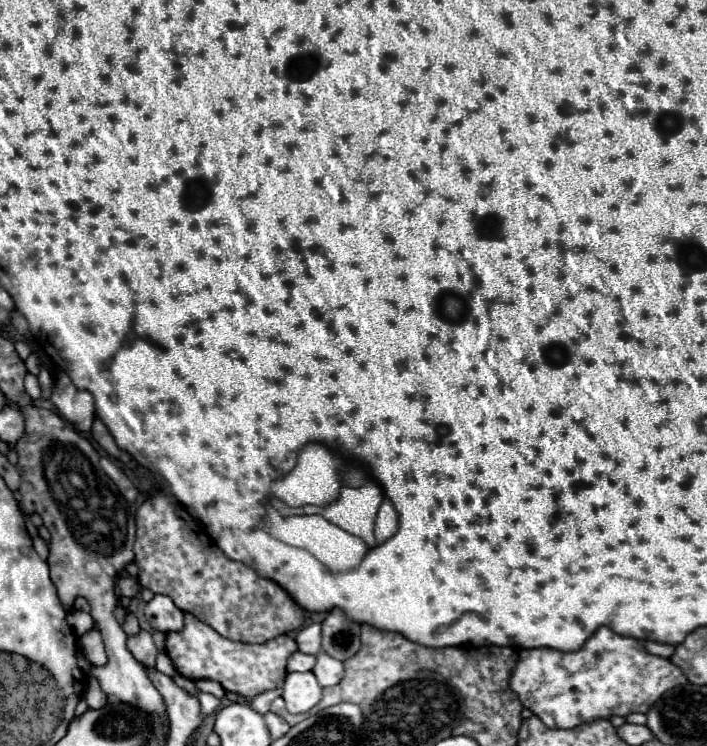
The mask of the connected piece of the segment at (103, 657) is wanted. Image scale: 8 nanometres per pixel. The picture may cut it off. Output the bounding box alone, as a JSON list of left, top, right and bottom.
[79,629,107,667]

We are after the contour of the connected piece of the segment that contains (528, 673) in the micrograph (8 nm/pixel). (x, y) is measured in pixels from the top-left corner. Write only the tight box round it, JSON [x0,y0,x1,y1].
[511,627,687,729]

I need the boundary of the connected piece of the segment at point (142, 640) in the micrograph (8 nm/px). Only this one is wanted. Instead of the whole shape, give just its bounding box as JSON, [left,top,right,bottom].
[127,631,157,669]

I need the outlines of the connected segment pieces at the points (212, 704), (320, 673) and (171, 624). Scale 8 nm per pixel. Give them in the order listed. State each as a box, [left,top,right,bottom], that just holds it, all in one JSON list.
[[197,693,221,715],[313,653,343,687],[145,595,183,633]]

